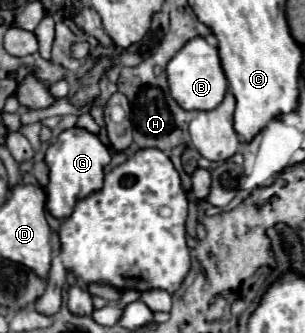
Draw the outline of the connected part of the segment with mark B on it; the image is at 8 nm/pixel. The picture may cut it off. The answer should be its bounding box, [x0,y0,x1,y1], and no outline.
[166,37,226,111]

